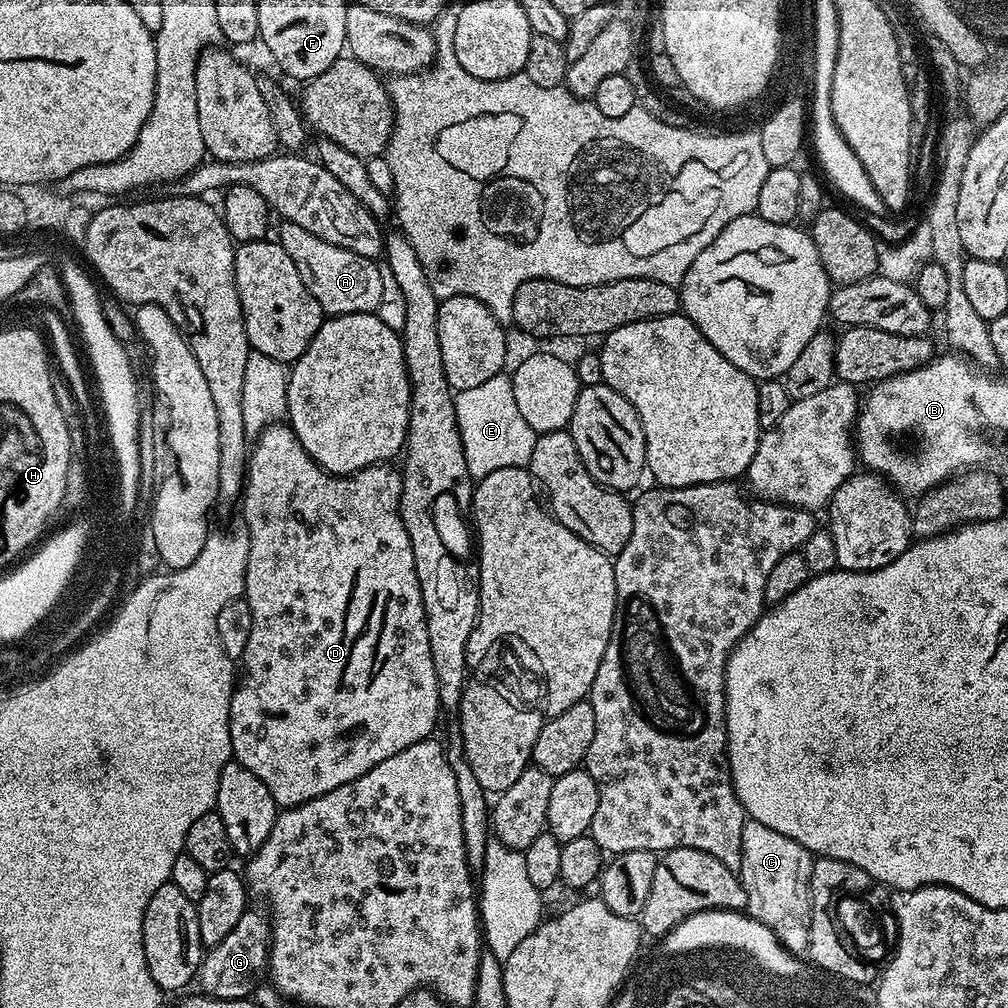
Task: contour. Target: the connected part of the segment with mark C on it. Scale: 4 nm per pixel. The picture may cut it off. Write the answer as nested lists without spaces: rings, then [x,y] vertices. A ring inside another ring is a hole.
[[[745,819],[742,826],[742,866],[738,875],[746,890],[747,915],[766,925],[776,935],[781,946],[793,954],[807,953],[810,942],[812,895],[808,883],[813,859],[812,853],[794,842],[794,838],[786,838],[786,834],[778,834],[778,830],[770,830],[770,826],[762,826],[762,822],[757,820]]]

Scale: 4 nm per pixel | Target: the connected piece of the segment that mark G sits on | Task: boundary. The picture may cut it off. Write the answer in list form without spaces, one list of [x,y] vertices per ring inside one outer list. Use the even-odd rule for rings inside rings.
[[[255,910],[244,912],[242,918],[238,918],[238,922],[234,925],[234,930],[230,930],[230,934],[226,934],[226,938],[218,942],[218,946],[205,951],[198,973],[198,984],[204,987],[201,988],[203,995],[223,1000],[246,1000],[261,984],[265,983],[268,976],[268,947],[272,944],[272,925],[269,917],[263,911],[261,912],[255,912]]]

